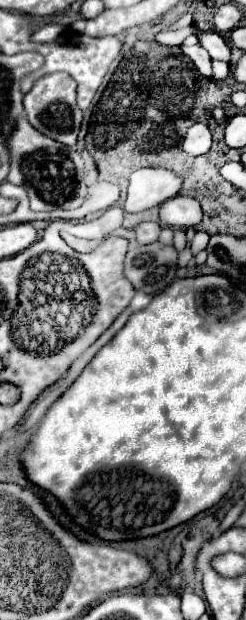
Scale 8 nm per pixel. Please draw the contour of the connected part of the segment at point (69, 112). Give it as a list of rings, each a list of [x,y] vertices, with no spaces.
[[[47,74],[41,76],[33,88],[23,98],[27,120],[45,136],[59,140],[61,144],[75,146],[79,126],[81,126],[81,108],[75,102],[75,80],[67,74]]]

